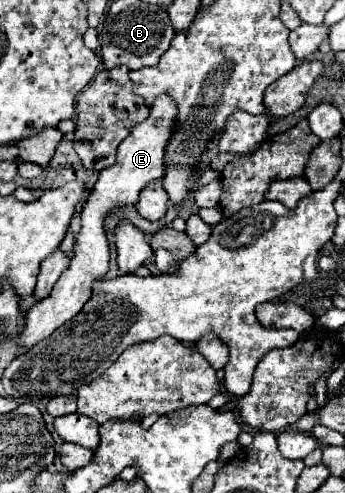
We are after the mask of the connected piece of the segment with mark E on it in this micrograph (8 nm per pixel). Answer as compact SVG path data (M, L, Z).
M158 95L154 105L150 107L150 117L142 123L138 123L132 133L120 143L116 163L108 169L102 169L98 175L96 185L92 187L86 203L82 205L80 217L82 217L82 229L78 233L76 245L74 245L74 259L70 261L70 267L60 275L58 283L54 285L54 291L38 303L34 303L26 315L24 315L24 331L18 335L20 353L28 351L48 335L52 335L60 325L70 321L90 299L90 285L92 281L100 279L108 271L108 239L104 233L104 217L120 205L134 205L138 203L138 193L152 181L164 177L164 151L168 145L168 139L172 137L174 125L178 119L178 107L176 101L170 95Z

